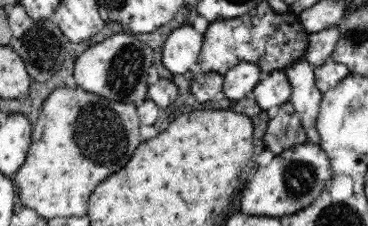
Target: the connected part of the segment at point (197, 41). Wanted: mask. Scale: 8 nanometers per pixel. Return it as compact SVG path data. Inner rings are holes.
M179 27L169 34L162 49L161 69L167 73L187 73L198 62L204 34L193 27Z

